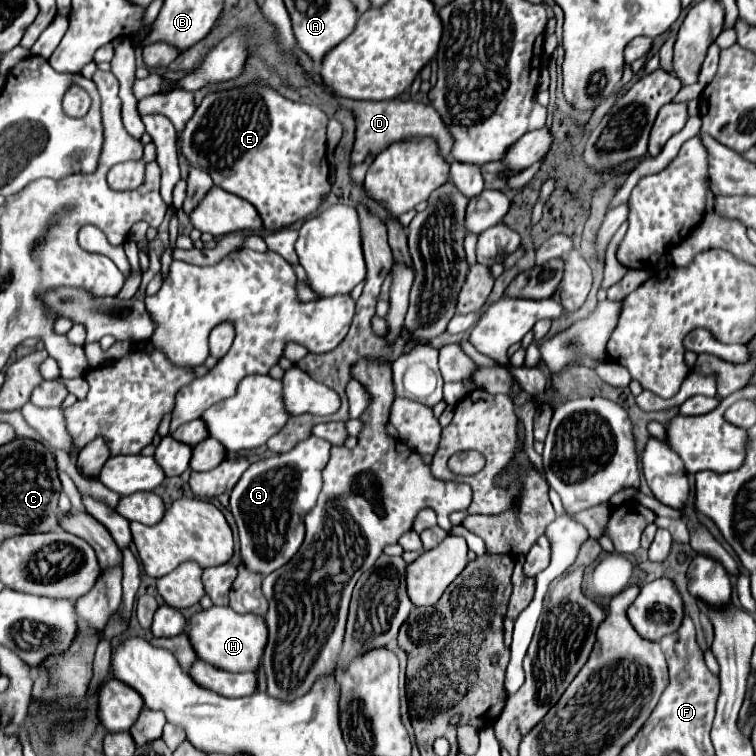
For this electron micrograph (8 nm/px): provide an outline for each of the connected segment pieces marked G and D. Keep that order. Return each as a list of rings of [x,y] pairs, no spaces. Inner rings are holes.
[[[307,437],[289,453],[253,463],[233,487],[229,509],[239,527],[241,559],[251,571],[269,575],[299,551],[305,537],[303,517],[311,511],[321,491],[321,471],[329,461],[331,447],[327,439]]]
[[[339,99],[341,105],[351,107],[357,115],[357,139],[355,139],[355,149],[351,155],[353,165],[361,163],[367,153],[377,155],[379,151],[383,151],[387,145],[409,139],[409,137],[435,137],[439,141],[439,149],[441,153],[451,153],[453,149],[453,135],[447,129],[447,125],[443,123],[441,115],[433,109],[433,105],[425,105],[425,103],[415,103],[415,101],[377,101],[377,103],[369,103],[369,101],[347,101],[347,99]]]

